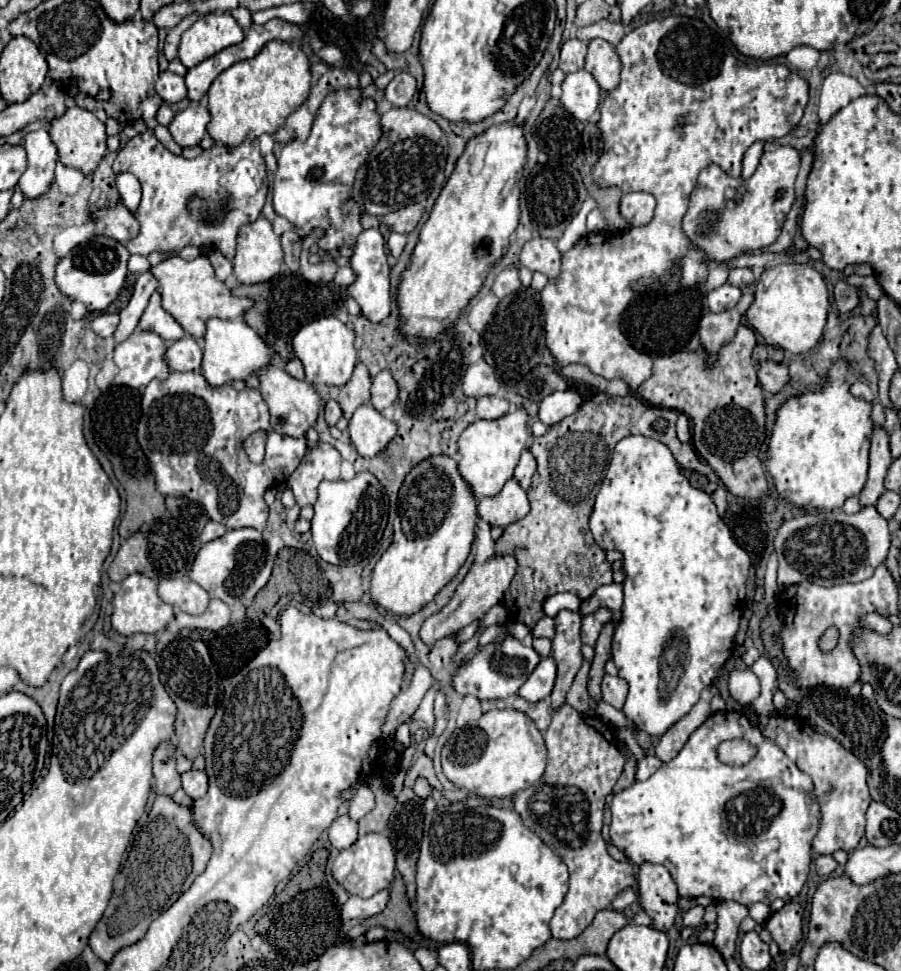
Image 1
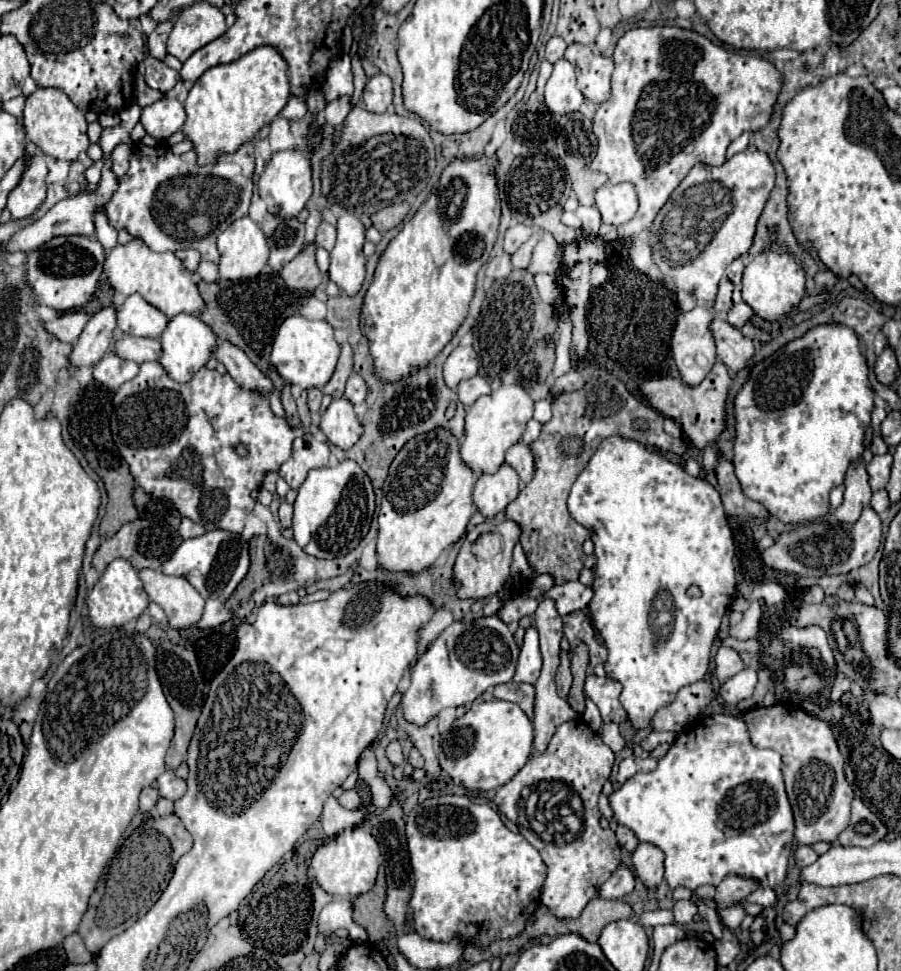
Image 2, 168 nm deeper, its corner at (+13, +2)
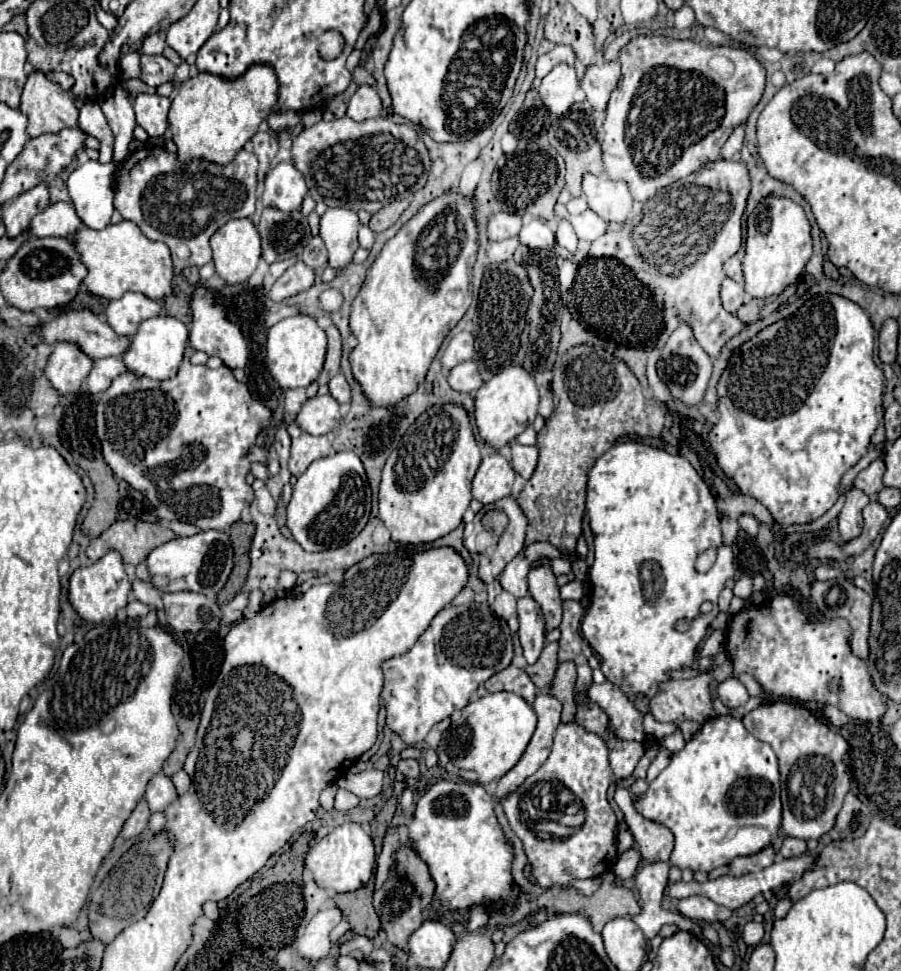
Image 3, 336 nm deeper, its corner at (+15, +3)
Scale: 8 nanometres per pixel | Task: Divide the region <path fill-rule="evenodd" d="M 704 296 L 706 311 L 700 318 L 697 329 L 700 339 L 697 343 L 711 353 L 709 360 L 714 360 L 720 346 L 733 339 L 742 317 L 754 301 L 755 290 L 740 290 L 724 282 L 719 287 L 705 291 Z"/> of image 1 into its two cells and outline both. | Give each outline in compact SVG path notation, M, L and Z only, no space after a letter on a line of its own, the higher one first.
M724 282L719 287L715 287L710 291L705 291L705 309L712 313L718 313L737 305L741 298L743 290L738 287L729 285L728 282Z
M753 288L744 289L737 305L730 308L730 310L718 313L704 311L697 329L700 336L697 343L699 347L711 353L709 360L714 360L720 346L733 339L741 324L742 317L752 305L754 298L755 290Z

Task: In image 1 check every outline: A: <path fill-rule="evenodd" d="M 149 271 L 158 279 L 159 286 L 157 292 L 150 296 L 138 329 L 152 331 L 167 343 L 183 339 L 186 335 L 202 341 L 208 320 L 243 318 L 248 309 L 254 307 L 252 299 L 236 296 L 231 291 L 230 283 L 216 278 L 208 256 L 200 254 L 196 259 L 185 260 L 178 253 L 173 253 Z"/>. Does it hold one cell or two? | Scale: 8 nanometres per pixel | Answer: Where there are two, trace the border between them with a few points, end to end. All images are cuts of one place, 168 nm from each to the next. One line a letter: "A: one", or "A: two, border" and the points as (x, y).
A: two, border (157, 292), (161, 296), (161, 306), (186, 334)

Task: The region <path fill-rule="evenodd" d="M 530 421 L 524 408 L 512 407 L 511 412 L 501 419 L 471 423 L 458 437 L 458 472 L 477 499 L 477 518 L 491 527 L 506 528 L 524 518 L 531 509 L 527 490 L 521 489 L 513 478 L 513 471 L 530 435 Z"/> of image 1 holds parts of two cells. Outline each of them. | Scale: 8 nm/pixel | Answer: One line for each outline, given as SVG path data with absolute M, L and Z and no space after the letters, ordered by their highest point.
M512 407L508 415L495 421L477 420L464 428L457 441L457 468L477 500L500 493L513 478L513 471L529 438L529 415L524 408Z
M514 478L496 496L477 500L477 518L491 527L506 528L524 518L530 509L527 490L521 489Z

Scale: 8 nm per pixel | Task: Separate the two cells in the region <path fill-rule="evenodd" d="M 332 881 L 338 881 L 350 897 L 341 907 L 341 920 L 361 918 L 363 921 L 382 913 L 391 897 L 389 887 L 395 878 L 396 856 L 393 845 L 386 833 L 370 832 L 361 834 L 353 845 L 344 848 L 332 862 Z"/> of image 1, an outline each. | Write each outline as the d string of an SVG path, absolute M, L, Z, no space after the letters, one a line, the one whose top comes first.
M370 832L361 834L353 845L344 848L332 862L332 881L338 881L350 896L369 898L380 890L389 889L395 878L396 856L393 845L386 833Z
M389 889L380 890L369 898L352 895L341 907L341 920L343 922L361 918L365 921L376 916L387 907L390 897Z

